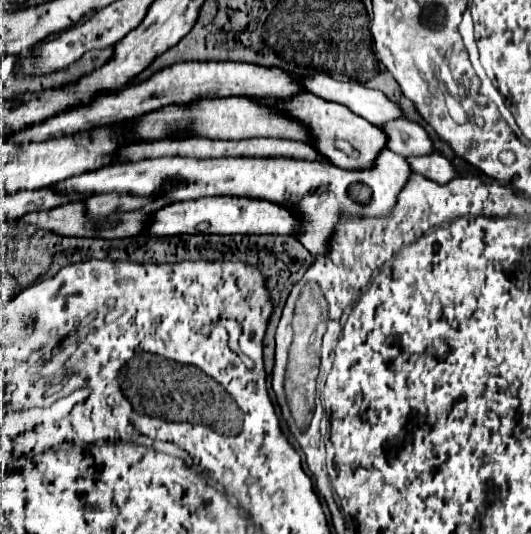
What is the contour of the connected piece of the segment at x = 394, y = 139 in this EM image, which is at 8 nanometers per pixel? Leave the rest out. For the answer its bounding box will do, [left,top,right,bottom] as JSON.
[378,119,434,157]

